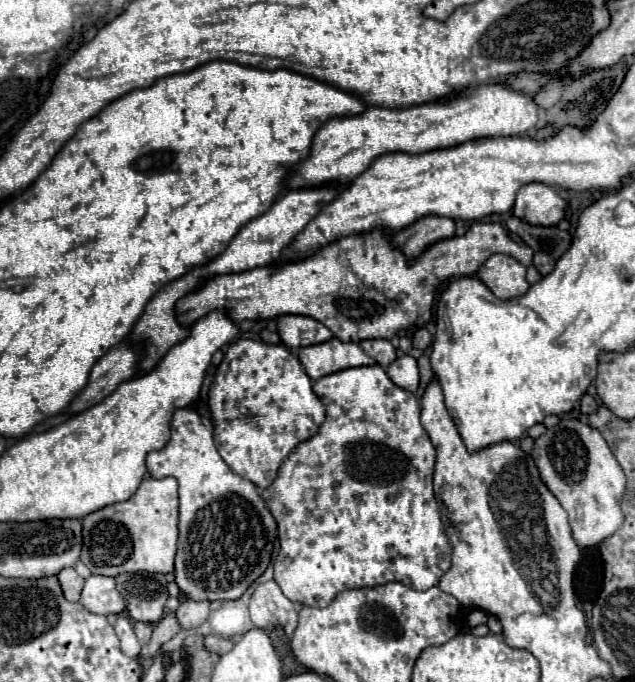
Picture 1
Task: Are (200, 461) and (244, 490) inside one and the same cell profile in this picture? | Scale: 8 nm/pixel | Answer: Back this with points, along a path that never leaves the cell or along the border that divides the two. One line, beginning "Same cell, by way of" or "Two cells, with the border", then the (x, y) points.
Same cell, by way of (214, 473), (225, 480)

